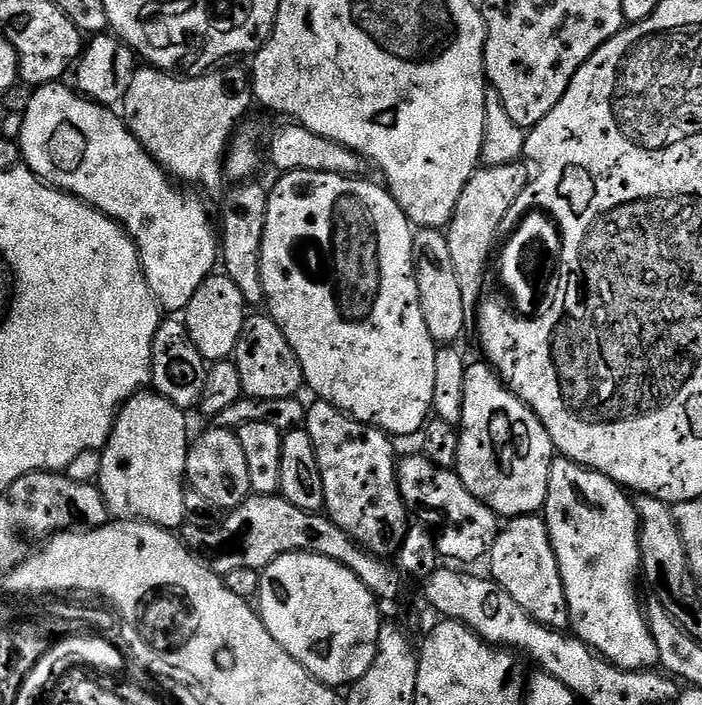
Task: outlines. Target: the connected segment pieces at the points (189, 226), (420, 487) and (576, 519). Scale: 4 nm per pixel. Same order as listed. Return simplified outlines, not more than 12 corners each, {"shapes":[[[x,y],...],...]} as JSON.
{"shapes":[[[39,85],[22,113],[34,175],[136,243],[183,313],[218,232],[111,107]],[[399,461],[409,513],[445,561],[472,564],[502,524],[452,468]],[[556,458],[542,509],[575,639],[655,669],[640,515]]]}

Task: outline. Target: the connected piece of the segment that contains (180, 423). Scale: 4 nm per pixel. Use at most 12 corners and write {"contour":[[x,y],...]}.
{"contour":[[120,405],[101,456],[109,513],[185,523],[185,409]]}

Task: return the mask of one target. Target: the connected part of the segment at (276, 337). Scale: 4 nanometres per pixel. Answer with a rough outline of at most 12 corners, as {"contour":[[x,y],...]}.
{"contour":[[249,315],[234,363],[244,396],[284,400],[305,383],[283,330]]}

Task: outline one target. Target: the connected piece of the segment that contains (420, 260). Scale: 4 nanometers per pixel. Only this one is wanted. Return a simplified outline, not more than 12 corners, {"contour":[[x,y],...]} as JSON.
{"contour":[[421,228],[412,263],[426,330],[440,346],[466,313],[447,235]]}

